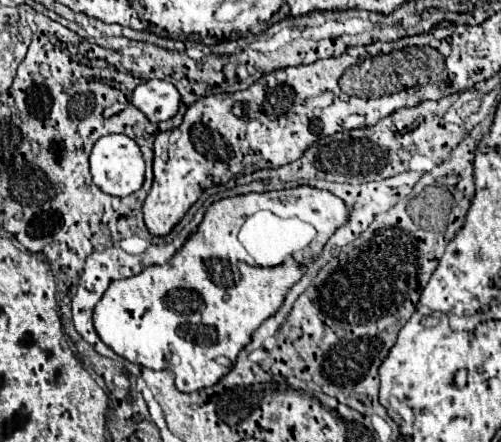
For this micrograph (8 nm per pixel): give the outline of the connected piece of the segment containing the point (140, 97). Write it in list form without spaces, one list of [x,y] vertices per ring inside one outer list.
[[[151,79],[137,85],[131,101],[137,109],[141,109],[141,113],[145,113],[145,117],[149,117],[149,121],[163,123],[177,115],[181,95],[175,85],[161,79]]]

